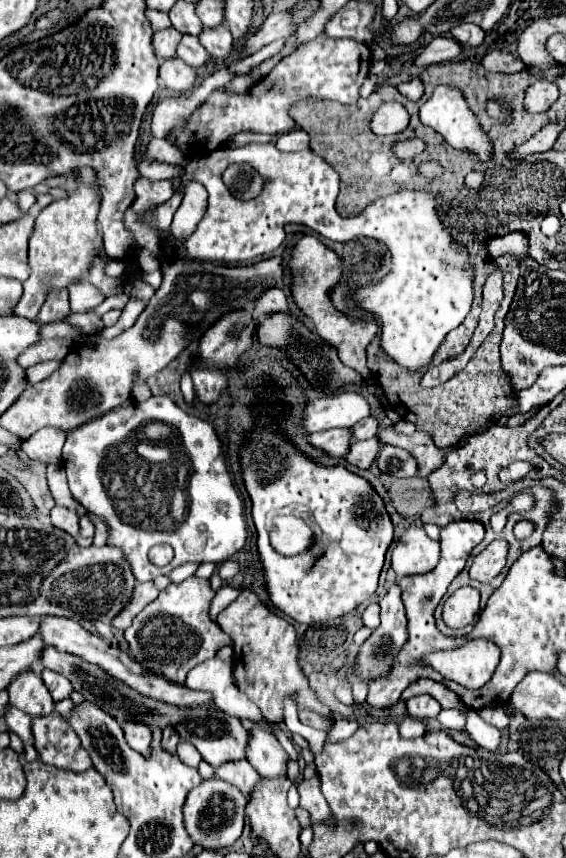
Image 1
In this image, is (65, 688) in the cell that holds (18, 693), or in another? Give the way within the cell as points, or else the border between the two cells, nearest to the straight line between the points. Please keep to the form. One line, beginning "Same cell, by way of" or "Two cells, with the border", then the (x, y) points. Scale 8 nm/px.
Two cells, with the border (38, 673), (40, 678), (43, 680), (43, 685), (47, 687), (49, 693), (51, 694), (51, 697), (53, 698), (53, 701), (55, 702)

